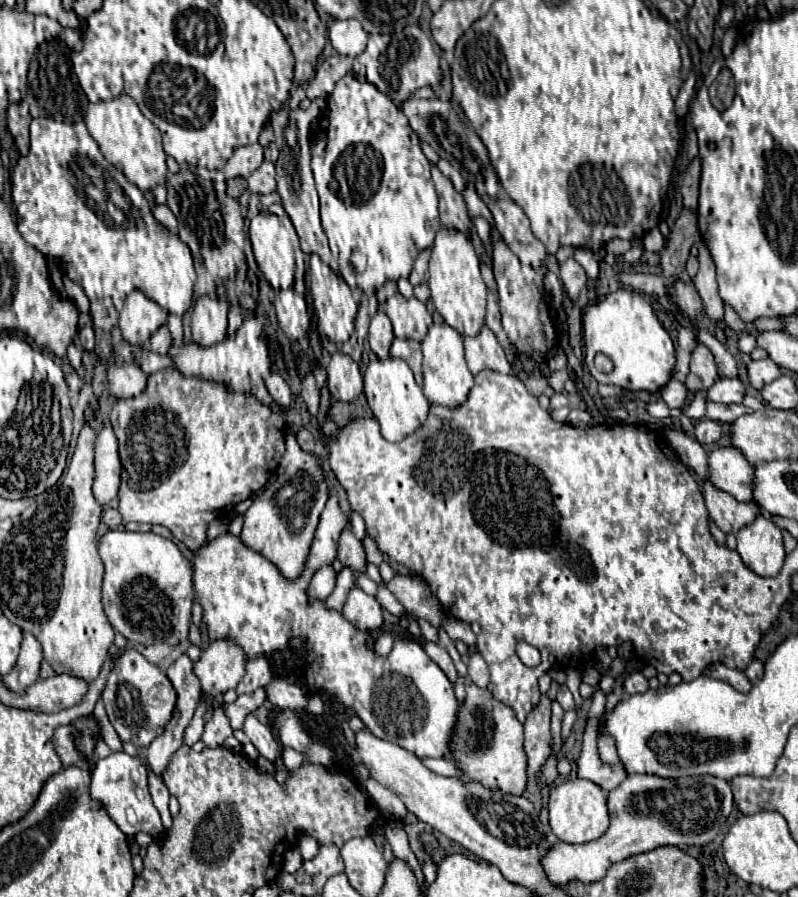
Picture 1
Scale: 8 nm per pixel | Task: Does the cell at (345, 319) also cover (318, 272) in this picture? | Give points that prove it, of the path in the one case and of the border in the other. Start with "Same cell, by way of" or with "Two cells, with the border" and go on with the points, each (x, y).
Same cell, by way of (345, 303), (334, 286), (318, 274)

